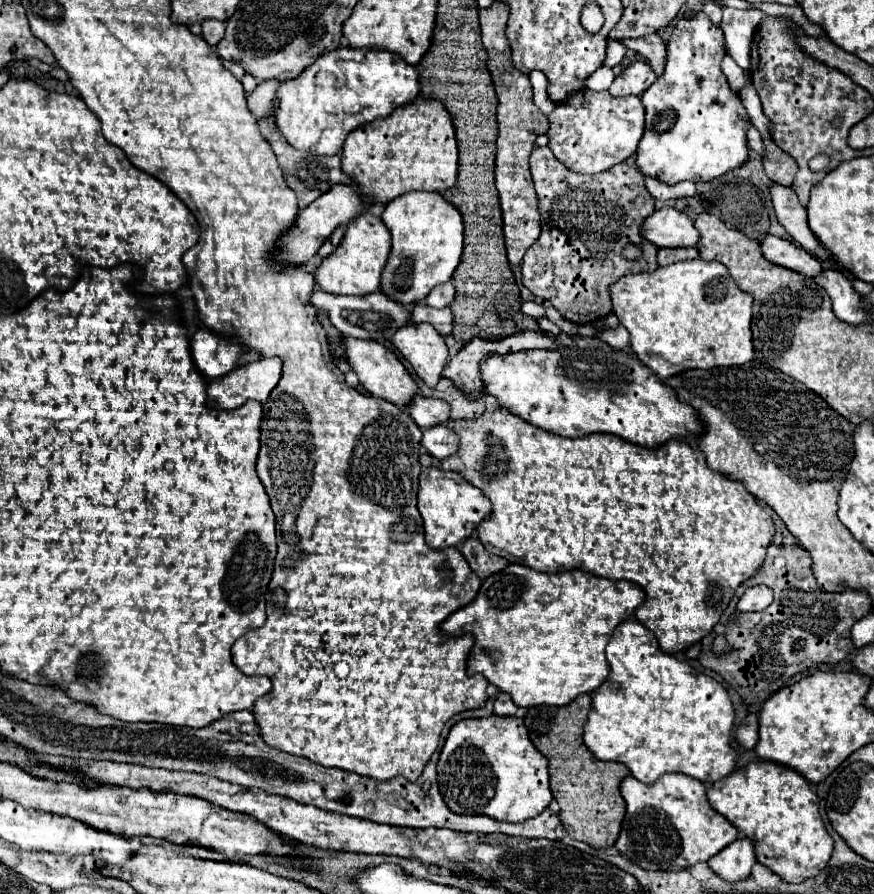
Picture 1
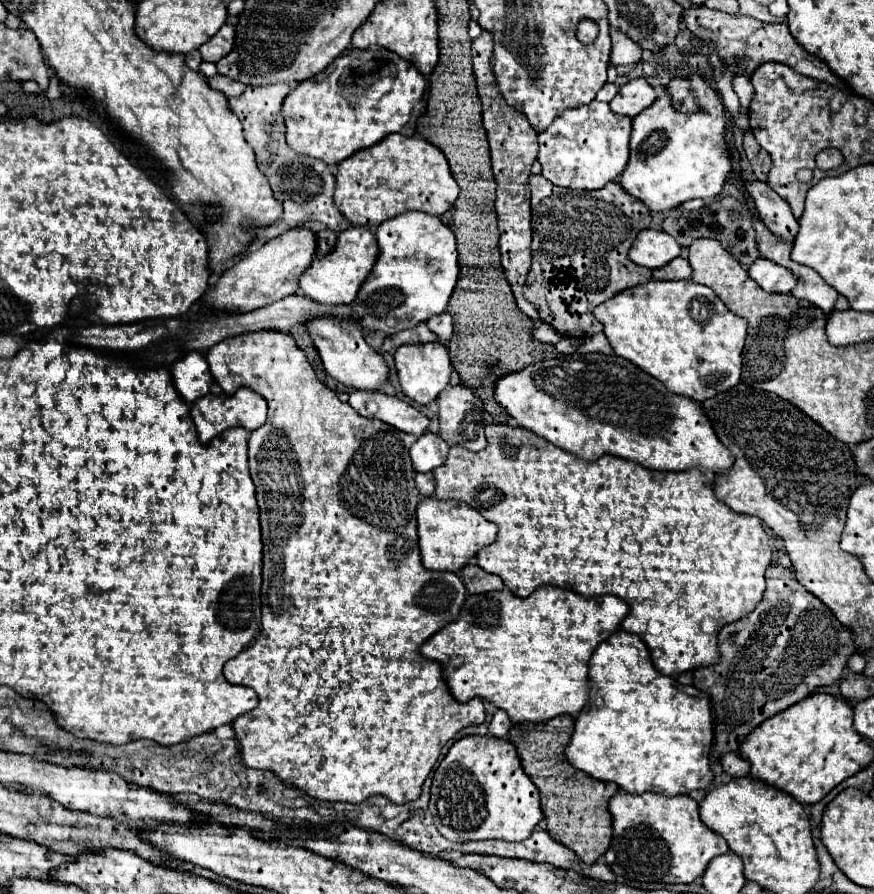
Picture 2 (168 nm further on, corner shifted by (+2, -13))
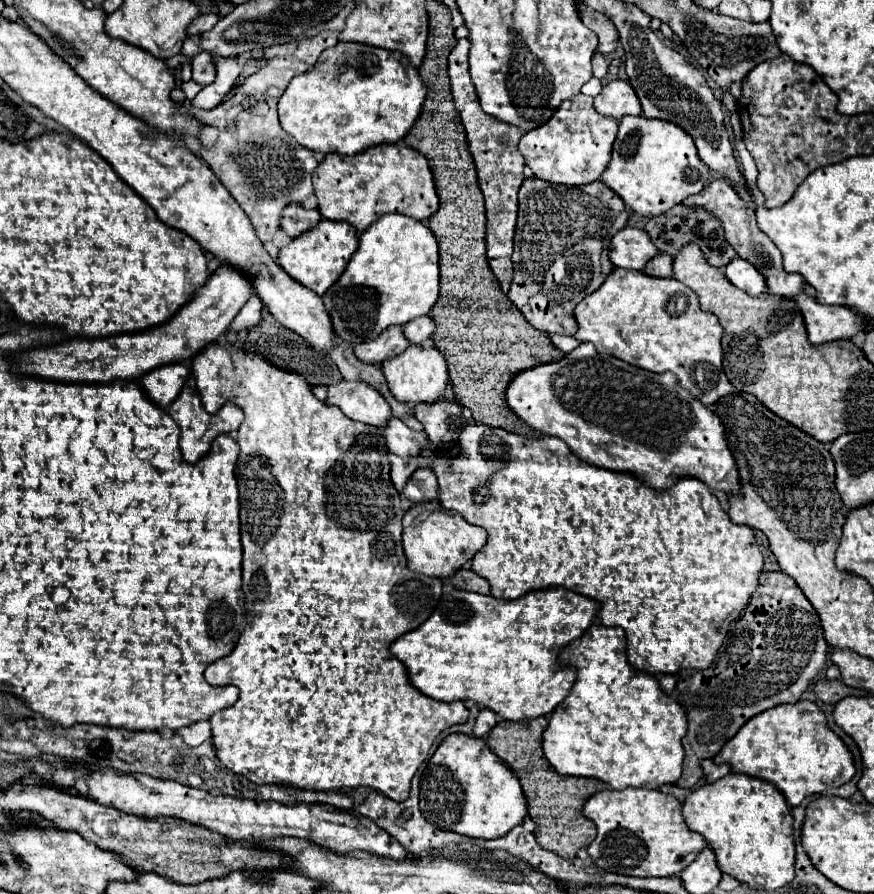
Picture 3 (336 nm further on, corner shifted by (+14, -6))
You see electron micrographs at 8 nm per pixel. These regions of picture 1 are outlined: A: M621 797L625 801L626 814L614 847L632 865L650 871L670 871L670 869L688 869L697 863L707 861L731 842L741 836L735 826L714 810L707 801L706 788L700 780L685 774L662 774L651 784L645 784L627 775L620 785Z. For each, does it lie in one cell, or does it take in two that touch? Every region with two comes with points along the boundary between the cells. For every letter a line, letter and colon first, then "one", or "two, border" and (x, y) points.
A: one

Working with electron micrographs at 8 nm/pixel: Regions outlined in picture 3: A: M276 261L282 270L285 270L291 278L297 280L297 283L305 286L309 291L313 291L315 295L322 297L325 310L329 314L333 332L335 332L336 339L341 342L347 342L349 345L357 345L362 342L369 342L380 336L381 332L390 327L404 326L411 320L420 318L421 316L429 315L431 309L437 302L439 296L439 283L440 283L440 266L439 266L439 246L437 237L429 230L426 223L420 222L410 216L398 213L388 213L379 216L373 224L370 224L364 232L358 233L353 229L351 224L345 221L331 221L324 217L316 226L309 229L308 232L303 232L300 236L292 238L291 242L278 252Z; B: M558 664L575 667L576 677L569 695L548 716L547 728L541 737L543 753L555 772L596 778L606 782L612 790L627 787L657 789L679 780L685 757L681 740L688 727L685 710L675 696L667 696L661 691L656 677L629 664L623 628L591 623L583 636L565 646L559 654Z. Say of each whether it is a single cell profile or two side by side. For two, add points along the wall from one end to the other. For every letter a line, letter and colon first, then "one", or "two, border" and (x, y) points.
A: two, border (360, 233), (358, 246), (348, 259), (336, 281), (323, 296)
B: one

